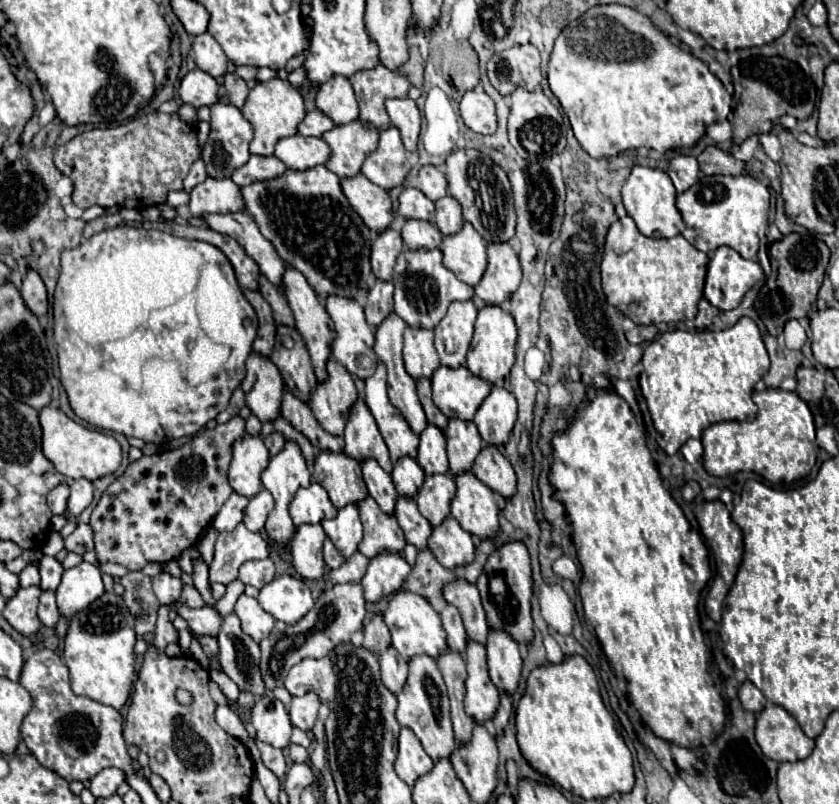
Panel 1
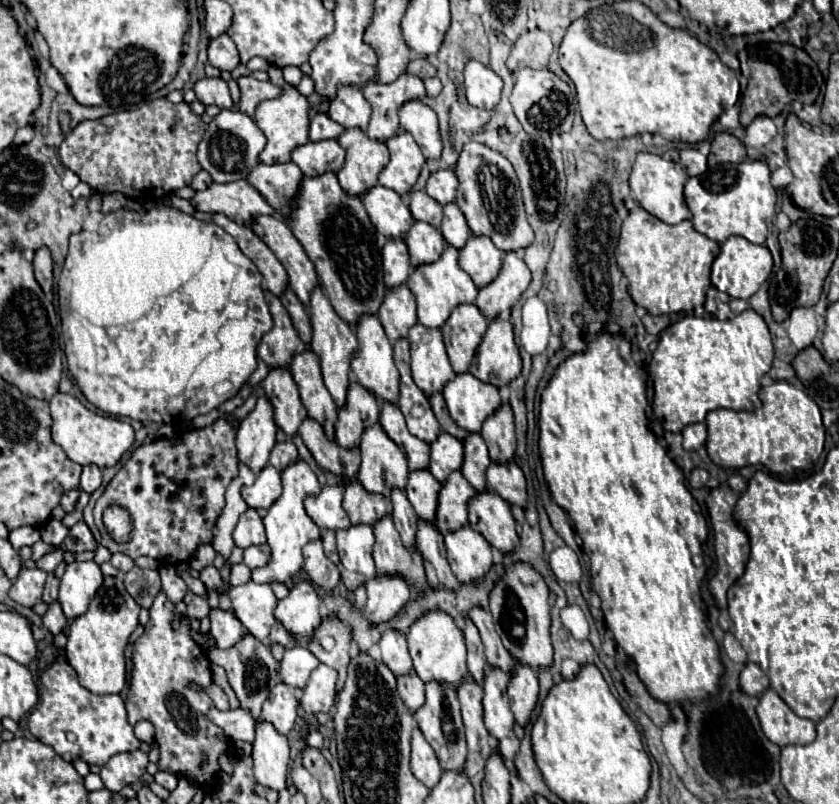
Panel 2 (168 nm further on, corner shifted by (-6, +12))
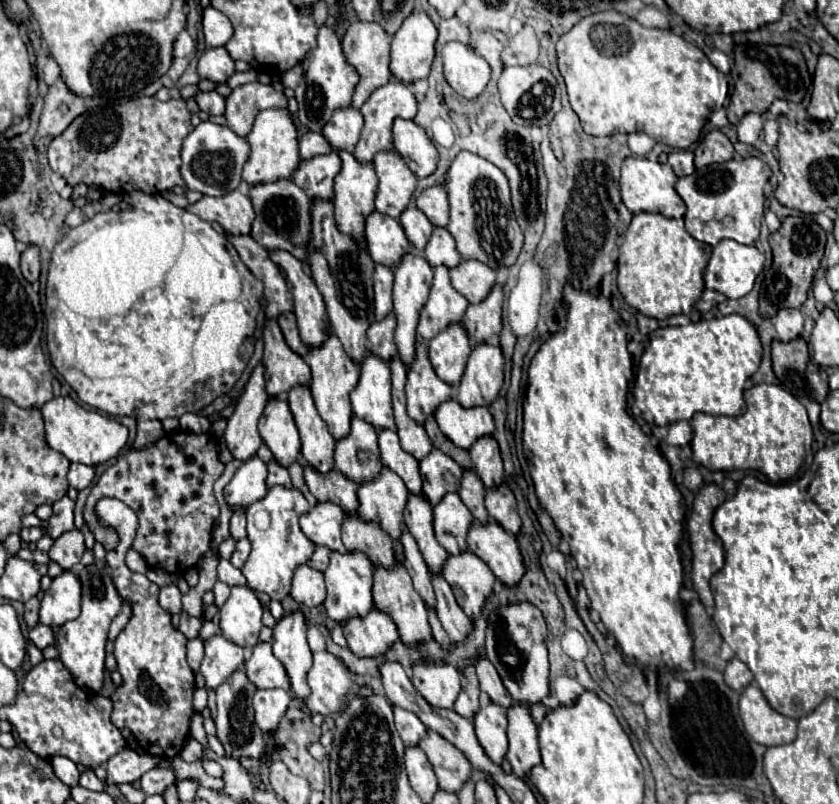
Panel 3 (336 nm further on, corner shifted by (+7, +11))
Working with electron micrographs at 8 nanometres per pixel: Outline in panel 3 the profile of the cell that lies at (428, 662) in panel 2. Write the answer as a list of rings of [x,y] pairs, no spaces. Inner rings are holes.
[[[447,663],[415,665],[411,683],[417,689],[417,693],[431,707],[437,707],[437,709],[453,709],[453,703],[461,691],[461,675],[455,667]]]

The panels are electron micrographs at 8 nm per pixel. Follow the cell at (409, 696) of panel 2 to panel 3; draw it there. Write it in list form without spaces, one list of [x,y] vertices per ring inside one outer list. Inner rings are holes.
[[[393,707],[393,713],[395,713],[395,725],[397,725],[397,731],[405,743],[405,747],[413,747],[413,745],[419,745],[419,741],[427,735],[427,727],[417,719],[417,715],[413,715],[411,711],[405,711],[405,709],[399,709],[399,707]]]

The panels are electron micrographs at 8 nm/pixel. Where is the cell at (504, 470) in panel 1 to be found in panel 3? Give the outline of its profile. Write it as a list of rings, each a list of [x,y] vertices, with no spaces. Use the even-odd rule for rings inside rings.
[[[505,483],[493,491],[487,491],[485,507],[489,511],[489,517],[495,523],[499,523],[507,533],[517,535],[521,531],[521,519],[517,515],[515,495],[511,493],[511,489]]]

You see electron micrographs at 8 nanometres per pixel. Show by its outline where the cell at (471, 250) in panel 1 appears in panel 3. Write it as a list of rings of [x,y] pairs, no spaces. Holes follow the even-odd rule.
[[[463,261],[449,271],[449,277],[469,303],[481,303],[495,285],[495,271],[481,261]]]

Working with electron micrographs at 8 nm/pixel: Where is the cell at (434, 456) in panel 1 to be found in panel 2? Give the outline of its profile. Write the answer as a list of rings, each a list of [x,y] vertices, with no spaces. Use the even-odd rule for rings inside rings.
[[[440,432],[440,436],[430,444],[430,448],[432,454],[430,454],[428,470],[436,480],[444,482],[452,470],[460,470],[464,450],[458,438],[450,436],[448,432]]]

